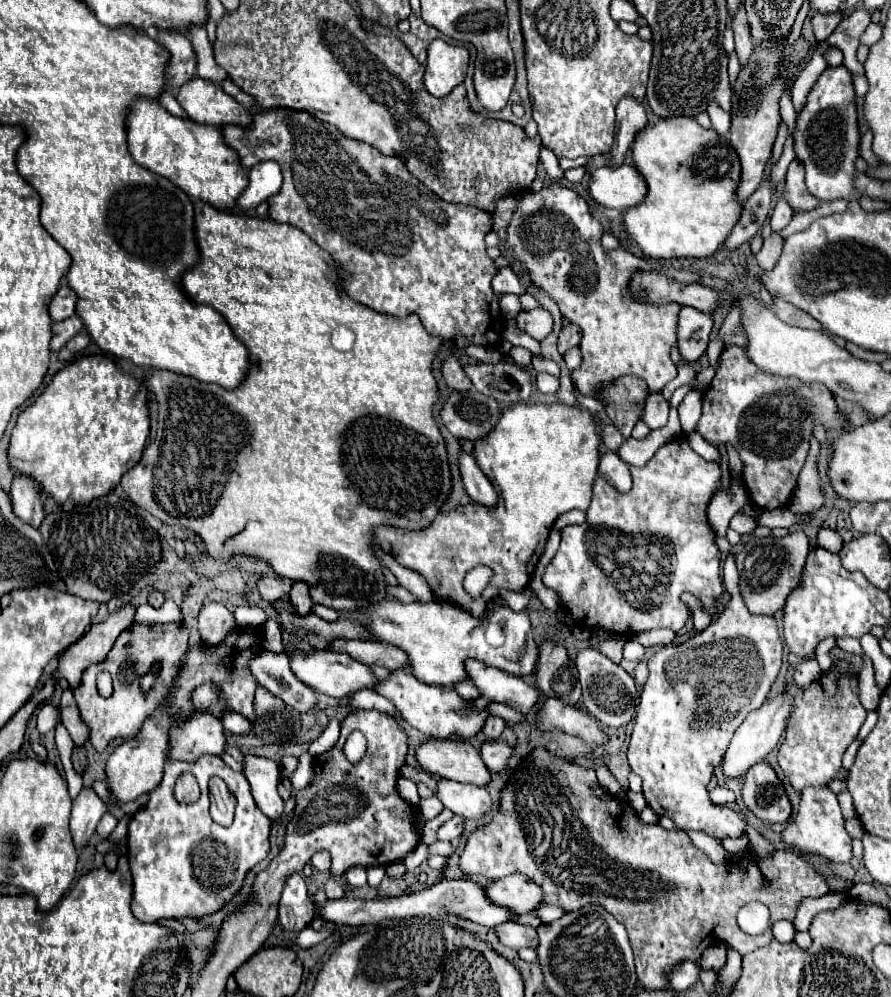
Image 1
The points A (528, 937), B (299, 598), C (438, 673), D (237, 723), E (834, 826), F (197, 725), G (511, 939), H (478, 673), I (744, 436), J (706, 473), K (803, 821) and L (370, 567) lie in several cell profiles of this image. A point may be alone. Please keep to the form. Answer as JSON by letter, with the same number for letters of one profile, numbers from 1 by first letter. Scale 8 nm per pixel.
{"A":1,"B":2,"C":3,"D":4,"E":5,"F":6,"G":1,"H":7,"I":8,"J":9,"K":5,"L":10}

